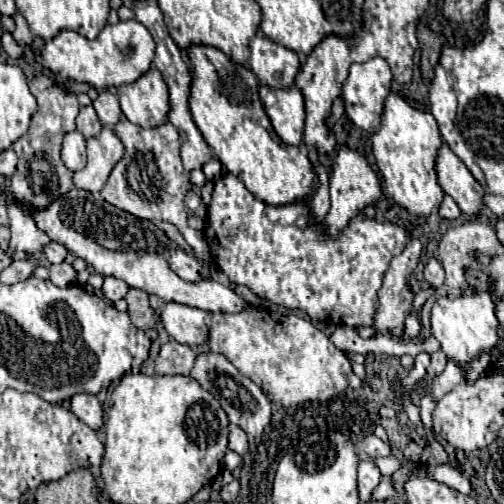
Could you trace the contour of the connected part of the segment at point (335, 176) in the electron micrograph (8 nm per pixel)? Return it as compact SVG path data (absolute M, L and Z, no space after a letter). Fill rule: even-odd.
M344 144L336 146L336 152L332 156L332 174L330 174L330 196L332 196L332 208L326 214L324 222L328 224L328 234L336 236L338 230L342 230L350 218L360 214L368 204L374 204L380 198L380 182L376 178L376 172L370 168L366 158Z

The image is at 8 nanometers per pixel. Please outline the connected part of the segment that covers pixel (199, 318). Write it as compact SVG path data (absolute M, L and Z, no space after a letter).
M164 302L160 310L160 320L166 332L182 344L202 346L208 340L208 312L200 308L192 308L178 302Z

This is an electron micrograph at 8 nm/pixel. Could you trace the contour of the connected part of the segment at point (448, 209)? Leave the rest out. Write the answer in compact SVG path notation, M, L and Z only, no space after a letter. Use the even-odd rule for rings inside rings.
M446 195L444 202L439 207L438 213L442 219L456 220L460 216L460 208L458 208L458 204L450 196Z

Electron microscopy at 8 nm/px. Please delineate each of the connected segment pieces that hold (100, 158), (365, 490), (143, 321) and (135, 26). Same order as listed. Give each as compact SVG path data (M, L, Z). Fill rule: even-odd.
M104 126L98 136L86 140L86 148L88 164L84 170L74 172L74 186L96 194L108 180L110 170L124 156L124 144L120 138L116 138L116 132L112 128Z
M372 460L358 464L358 492L362 502L368 502L372 498L372 490L380 484L380 480L382 480L382 474Z
M132 288L132 290L128 290L124 300L128 302L128 314L130 314L130 320L134 326L138 326L142 330L148 330L154 326L154 312L148 306L148 294L146 292Z
M128 20L128 22L118 22L114 26L106 24L104 30L98 34L96 40L86 40L84 36L68 30L68 32L60 32L56 38L52 38L50 42L44 44L44 50L36 56L36 60L50 68L60 81L74 80L76 82L86 82L90 86L94 86L96 90L104 90L104 88L118 88L122 84L132 84L136 82L142 74L146 74L150 70L154 58L154 40L150 36L150 32L136 20Z

